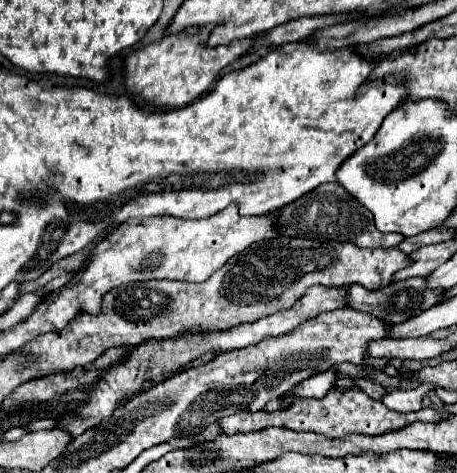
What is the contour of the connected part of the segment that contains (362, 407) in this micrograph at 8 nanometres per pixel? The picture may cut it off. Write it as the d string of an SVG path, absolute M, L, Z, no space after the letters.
M329 390L325 398L321 400L305 400L305 398L297 398L289 408L285 410L277 410L277 412L239 412L233 414L225 420L221 420L221 428L225 434L237 434L237 432L253 432L253 430L263 430L267 426L281 426L281 428L289 428L289 430L297 430L297 432L319 432L325 434L329 438L343 438L345 434L357 432L357 434L369 434L369 436L377 436L377 434L385 434L391 430L399 430L415 420L421 422L437 422L441 420L441 416L433 410L433 408L421 408L417 412L409 412L409 414L399 414L393 412L389 408L383 406L383 402L369 398L365 392L361 390Z

